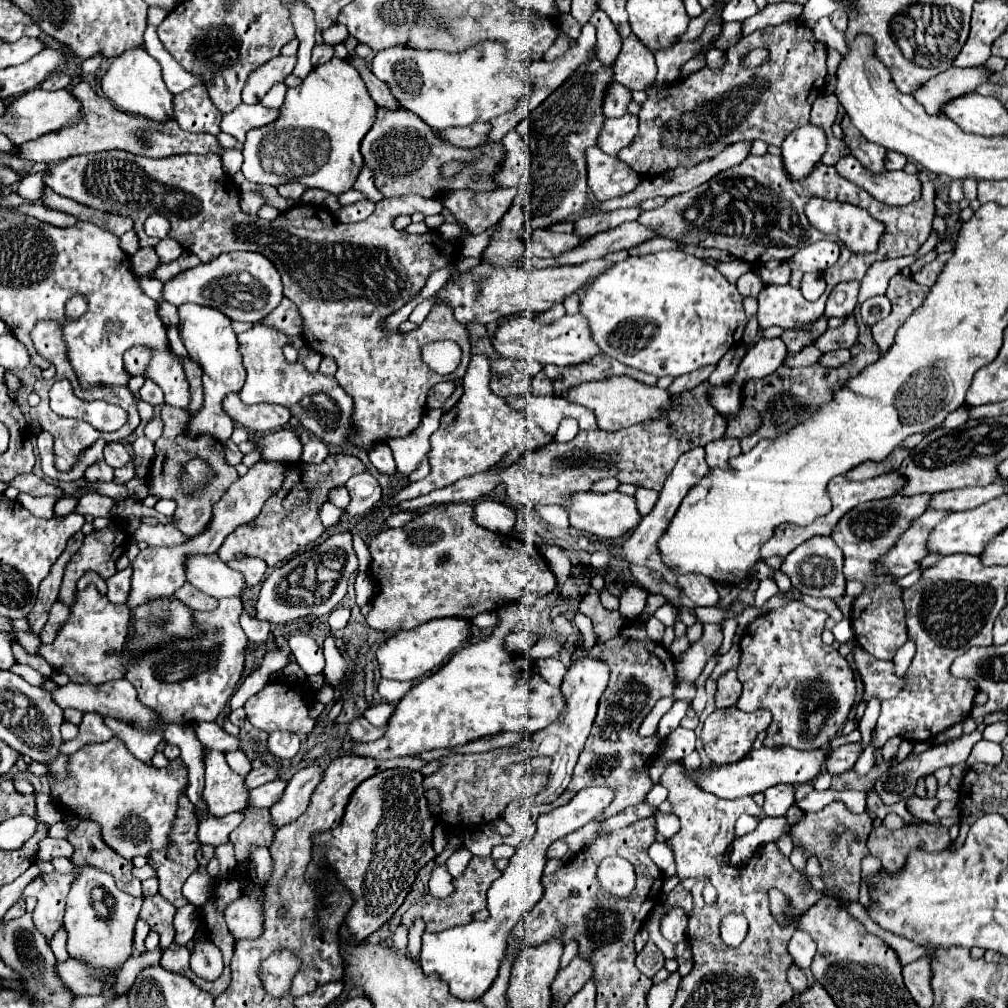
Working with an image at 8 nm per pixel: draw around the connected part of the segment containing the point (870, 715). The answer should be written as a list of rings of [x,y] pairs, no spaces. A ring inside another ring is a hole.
[[[873,697],[873,701],[869,701],[869,703],[867,703],[865,715],[863,715],[863,717],[861,717],[861,721],[859,721],[859,731],[861,731],[861,735],[863,735],[863,739],[861,739],[863,749],[869,745],[869,739],[871,739],[871,735],[869,735],[869,733],[873,731],[875,723],[877,723],[879,709],[881,709],[881,701],[877,701],[877,697]]]

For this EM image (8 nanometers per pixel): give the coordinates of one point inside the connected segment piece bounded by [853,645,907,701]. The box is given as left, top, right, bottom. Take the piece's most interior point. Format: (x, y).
(878, 676)

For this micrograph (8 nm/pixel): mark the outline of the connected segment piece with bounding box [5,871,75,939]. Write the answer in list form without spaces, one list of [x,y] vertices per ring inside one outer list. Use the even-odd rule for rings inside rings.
[[[53,871],[51,875],[39,875],[33,879],[27,889],[25,897],[21,897],[5,915],[5,919],[13,919],[25,913],[25,899],[33,897],[37,899],[37,905],[33,909],[33,923],[35,927],[51,939],[53,933],[63,925],[63,911],[65,911],[65,897],[69,893],[69,885],[75,875],[61,875]]]

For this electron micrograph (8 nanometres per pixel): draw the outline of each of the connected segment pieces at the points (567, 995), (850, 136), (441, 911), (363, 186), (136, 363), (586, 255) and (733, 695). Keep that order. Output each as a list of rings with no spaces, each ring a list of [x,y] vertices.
[[[577,955],[567,967],[559,969],[553,985],[551,985],[551,993],[553,997],[563,1005],[567,1003],[593,975],[593,965],[589,961],[585,961],[581,955]]]
[[[847,113],[841,119],[841,129],[843,129],[843,141],[847,143],[851,155],[871,173],[885,173],[885,153],[887,149],[881,145],[875,145],[871,141],[865,141],[865,137],[861,137],[861,133],[857,133],[857,127],[849,121]]]
[[[473,857],[465,869],[465,873],[457,879],[453,879],[453,887],[455,891],[445,897],[445,899],[435,899],[433,895],[425,893],[417,899],[415,905],[409,907],[409,911],[403,915],[401,925],[405,929],[413,927],[413,921],[417,917],[421,917],[425,921],[425,931],[429,933],[437,933],[437,931],[445,931],[449,927],[457,927],[457,925],[465,925],[471,921],[471,915],[475,911],[481,911],[487,907],[487,889],[491,887],[491,883],[501,876],[501,872],[493,867],[493,859],[491,857]]]
[[[363,167],[353,189],[367,195],[371,201],[381,201],[383,199],[383,195],[375,187],[373,171],[369,167]]]
[[[133,347],[125,353],[125,369],[127,373],[131,375],[139,375],[139,377],[145,377],[145,369],[149,367],[151,363],[151,357],[153,357],[153,349],[149,347]]]
[[[631,221],[631,223],[623,223],[615,229],[609,229],[609,231],[603,231],[603,233],[589,237],[583,245],[579,245],[577,249],[573,249],[569,253],[563,253],[561,257],[533,259],[533,267],[575,265],[575,263],[583,263],[587,259],[601,259],[613,251],[633,249],[633,247],[637,247],[643,241],[649,241],[653,237],[659,237],[659,233],[655,229],[645,229],[643,225],[639,225],[639,221]]]
[[[725,671],[719,677],[719,693],[717,693],[717,707],[731,707],[737,703],[741,695],[741,681],[737,681],[735,671]]]

